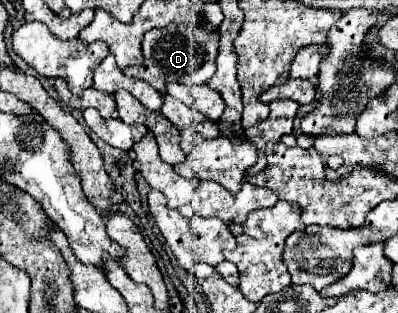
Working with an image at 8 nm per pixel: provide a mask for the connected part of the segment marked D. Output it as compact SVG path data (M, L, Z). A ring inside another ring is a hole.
M209 21L203 23L171 23L163 29L153 29L145 33L143 39L143 65L129 67L123 73L131 77L139 77L153 85L159 93L165 93L165 85L169 81L185 83L185 85L203 85L215 73L215 57L219 47L219 29Z

